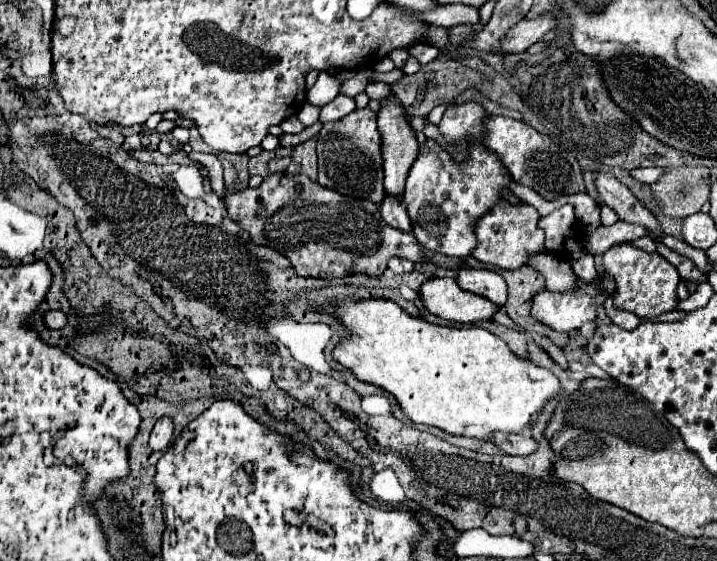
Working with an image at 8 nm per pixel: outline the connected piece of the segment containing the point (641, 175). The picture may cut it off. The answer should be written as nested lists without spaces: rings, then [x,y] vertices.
[[[650,167],[638,168],[630,171],[630,176],[641,183],[652,184],[656,182],[665,172],[665,168]]]

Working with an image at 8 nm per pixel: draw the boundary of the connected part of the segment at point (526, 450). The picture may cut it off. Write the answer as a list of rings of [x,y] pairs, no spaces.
[[[515,435],[515,437],[499,437],[499,441],[491,441],[495,445],[499,445],[505,453],[509,455],[531,455],[537,451],[537,441],[535,439],[527,439],[523,435]]]

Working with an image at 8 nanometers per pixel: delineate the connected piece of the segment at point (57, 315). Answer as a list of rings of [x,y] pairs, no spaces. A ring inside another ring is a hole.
[[[47,311],[45,323],[49,329],[63,329],[67,325],[67,315],[63,311]]]

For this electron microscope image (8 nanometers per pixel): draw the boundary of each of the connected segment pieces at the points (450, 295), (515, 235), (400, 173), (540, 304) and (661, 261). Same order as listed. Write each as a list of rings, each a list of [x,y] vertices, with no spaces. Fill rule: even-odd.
[[[435,277],[421,285],[419,295],[425,307],[445,321],[459,323],[489,321],[499,311],[499,307],[493,301],[459,289],[455,279]]]
[[[503,201],[499,203],[491,215],[487,215],[485,219],[479,221],[479,225],[475,227],[477,233],[477,247],[473,251],[473,257],[479,259],[481,263],[491,263],[491,265],[499,265],[503,269],[517,269],[521,265],[527,263],[529,253],[535,251],[543,251],[543,231],[537,229],[537,211],[533,207],[529,207],[527,203],[523,203],[521,207]]]
[[[397,99],[381,103],[377,115],[381,135],[381,155],[385,171],[385,191],[397,199],[403,193],[403,181],[411,161],[415,161],[419,143],[405,119],[405,111]]]
[[[579,279],[579,287],[581,291],[575,293],[551,293],[547,289],[537,293],[531,309],[533,317],[563,333],[593,321],[595,309],[603,303],[605,297],[595,285],[585,283],[583,279]]]
[[[623,241],[619,245],[613,245],[607,253],[603,253],[603,273],[615,281],[615,309],[635,313],[641,319],[651,319],[669,311],[677,311],[679,273],[677,267],[671,265],[659,253],[647,253],[643,249],[637,249],[631,241]]]

